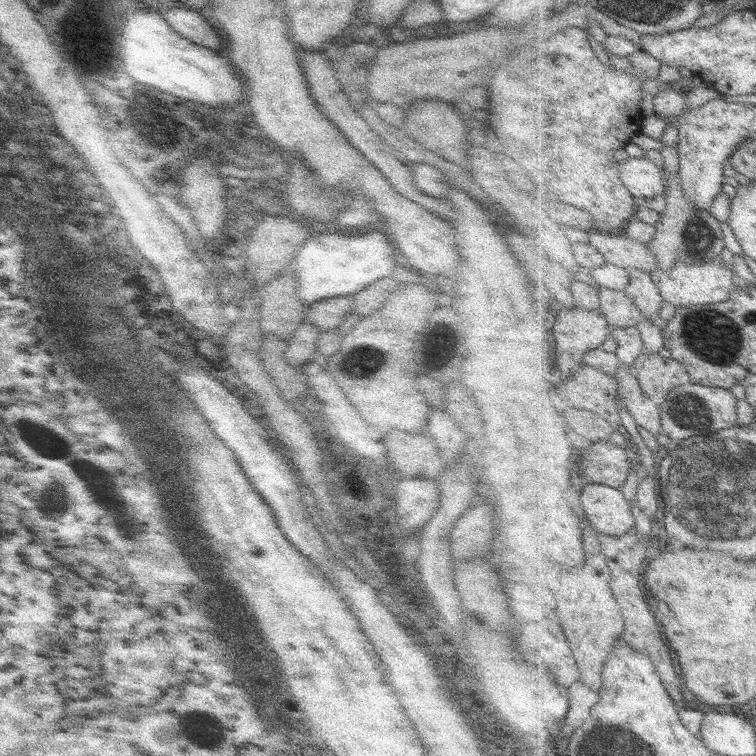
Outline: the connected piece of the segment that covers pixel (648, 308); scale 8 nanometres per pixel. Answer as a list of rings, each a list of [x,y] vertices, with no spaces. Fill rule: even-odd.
[[[632,271],[633,282],[625,293],[641,308],[645,314],[645,319],[653,320],[660,326],[665,326],[666,321],[662,319],[662,308],[664,308],[665,298],[658,288],[653,275],[650,272]]]

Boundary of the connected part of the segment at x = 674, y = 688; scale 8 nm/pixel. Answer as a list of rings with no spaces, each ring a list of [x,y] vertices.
[[[632,530],[628,536],[622,536],[622,538],[612,538],[612,536],[600,536],[602,540],[602,548],[604,548],[604,554],[608,556],[608,564],[614,572],[614,578],[612,578],[612,588],[614,588],[614,594],[618,598],[618,602],[628,608],[624,610],[626,614],[626,622],[628,622],[628,630],[624,634],[626,642],[636,650],[636,652],[642,652],[642,654],[650,654],[652,660],[656,662],[658,666],[658,672],[662,674],[662,678],[666,678],[666,686],[670,686],[670,694],[674,694],[674,700],[680,704],[680,708],[687,708],[688,700],[686,700],[686,692],[684,692],[684,678],[680,674],[680,666],[676,668],[674,664],[674,652],[672,648],[666,644],[664,636],[662,636],[662,626],[660,626],[660,620],[654,616],[646,596],[644,596],[644,590],[642,590],[642,574],[644,574],[644,568],[646,568],[646,558],[648,558],[648,546],[646,542],[642,544],[642,540],[638,542],[638,530]]]

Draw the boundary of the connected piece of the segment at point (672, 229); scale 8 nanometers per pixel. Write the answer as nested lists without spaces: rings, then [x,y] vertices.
[[[678,145],[663,146],[660,151],[665,160],[662,167],[666,170],[669,181],[668,192],[665,195],[668,205],[663,212],[662,220],[656,224],[658,232],[654,240],[649,243],[651,251],[658,257],[657,270],[670,270],[679,262],[692,264],[714,260],[726,248],[722,221],[712,211],[701,209],[688,200],[681,183],[681,154]]]

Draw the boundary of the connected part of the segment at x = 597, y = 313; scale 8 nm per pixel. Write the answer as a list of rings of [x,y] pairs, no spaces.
[[[570,308],[560,314],[558,318],[558,326],[556,326],[556,342],[558,342],[556,354],[556,366],[560,368],[560,375],[566,376],[566,378],[572,378],[574,374],[577,376],[578,368],[584,367],[586,354],[590,353],[590,350],[601,348],[602,344],[606,342],[606,338],[611,336],[612,327],[608,322],[608,319],[603,315],[600,310],[586,310],[578,308]]]

